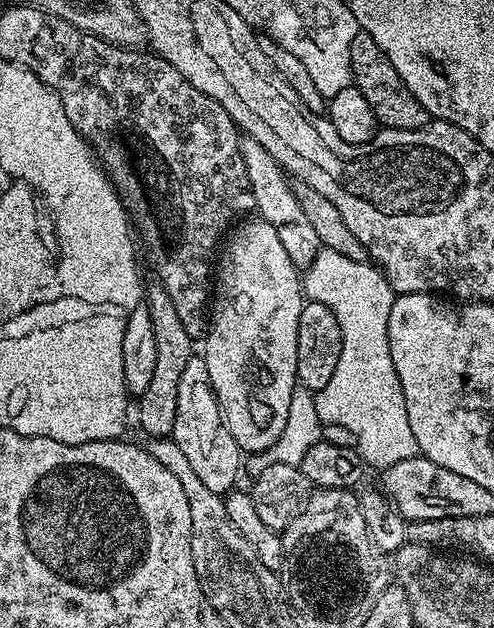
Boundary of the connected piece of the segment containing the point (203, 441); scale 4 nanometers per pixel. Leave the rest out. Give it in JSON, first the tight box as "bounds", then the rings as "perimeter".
{"bounds":[170,355,242,495],"perimeter":[[[193,355],[182,370],[182,379],[178,382],[178,415],[174,415],[174,431],[170,439],[178,443],[198,479],[202,479],[202,484],[210,487],[210,491],[227,495],[237,488],[240,469],[242,473],[242,451],[238,443],[234,443],[230,427],[226,427],[203,356]]]}

